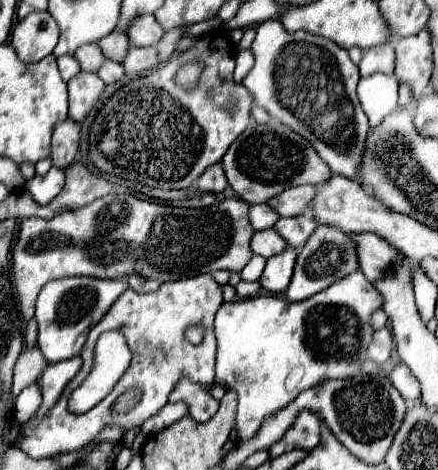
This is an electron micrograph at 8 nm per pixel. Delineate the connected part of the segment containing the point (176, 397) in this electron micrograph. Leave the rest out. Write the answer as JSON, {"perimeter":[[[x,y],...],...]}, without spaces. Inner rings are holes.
{"perimeter":[[[180,382],[171,394],[171,402],[186,402],[190,408],[190,416],[198,422],[206,422],[206,418],[212,418],[218,410],[218,402],[208,394],[206,386],[194,386],[194,382]]]}

